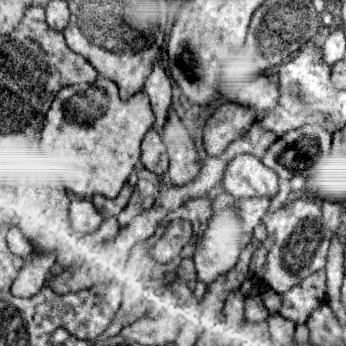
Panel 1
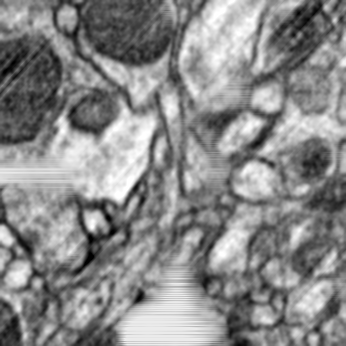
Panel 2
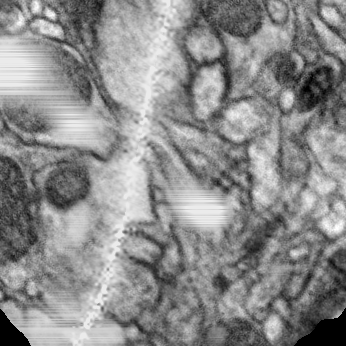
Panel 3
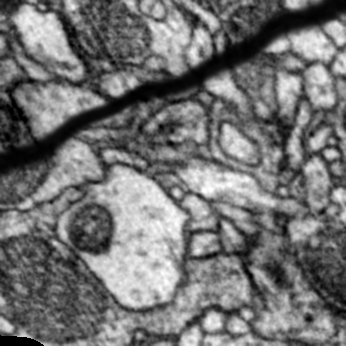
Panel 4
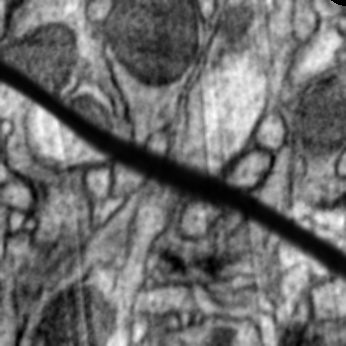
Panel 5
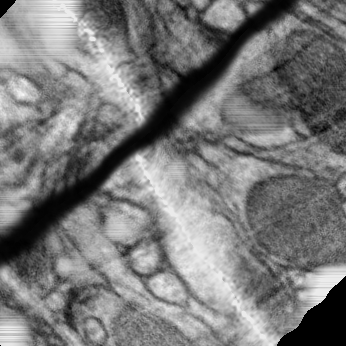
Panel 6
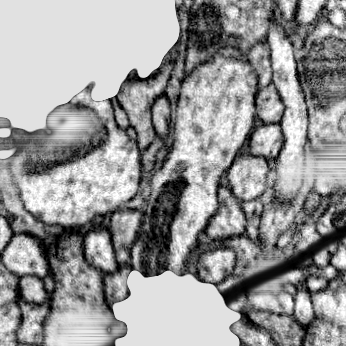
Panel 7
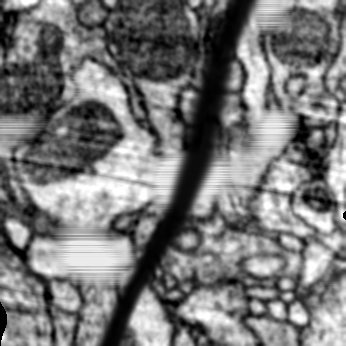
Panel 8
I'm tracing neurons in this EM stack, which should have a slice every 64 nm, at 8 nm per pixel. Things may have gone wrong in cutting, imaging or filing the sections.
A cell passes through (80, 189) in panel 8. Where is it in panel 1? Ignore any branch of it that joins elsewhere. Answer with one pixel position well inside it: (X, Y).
(93, 140)

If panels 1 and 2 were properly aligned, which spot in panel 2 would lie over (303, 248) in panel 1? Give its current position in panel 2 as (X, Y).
(313, 254)

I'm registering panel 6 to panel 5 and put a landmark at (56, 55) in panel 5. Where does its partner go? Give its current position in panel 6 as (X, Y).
(335, 132)

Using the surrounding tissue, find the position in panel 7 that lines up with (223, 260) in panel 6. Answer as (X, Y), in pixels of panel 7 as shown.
(211, 65)

